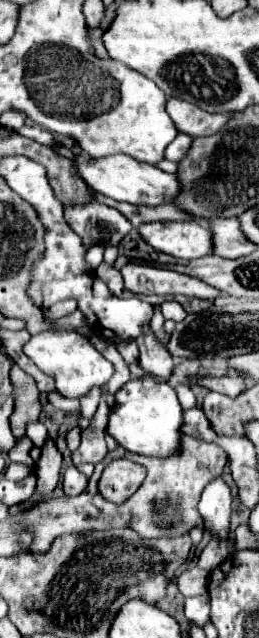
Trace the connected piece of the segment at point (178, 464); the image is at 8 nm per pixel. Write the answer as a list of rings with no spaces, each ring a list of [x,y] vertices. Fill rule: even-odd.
[[[183,436],[181,454],[173,458],[149,458],[149,456],[137,456],[127,452],[125,448],[117,446],[113,452],[105,456],[95,466],[95,472],[89,480],[89,486],[83,494],[75,498],[49,498],[35,504],[23,520],[27,522],[27,528],[33,530],[35,542],[31,550],[47,550],[53,542],[53,538],[59,538],[61,534],[83,534],[89,530],[111,530],[111,528],[133,528],[143,538],[177,538],[181,534],[189,534],[193,528],[201,528],[201,514],[197,510],[197,498],[201,498],[201,490],[211,482],[213,478],[221,476],[227,466],[227,454],[201,438]],[[115,458],[131,458],[147,468],[147,478],[141,484],[141,488],[125,500],[123,504],[111,504],[107,502],[99,490],[97,482],[103,472],[103,468],[109,464],[109,460]]]

